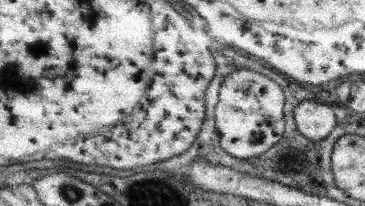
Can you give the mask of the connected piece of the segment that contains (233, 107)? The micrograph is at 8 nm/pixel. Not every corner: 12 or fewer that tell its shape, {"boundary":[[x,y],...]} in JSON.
{"boundary":[[230,74],[216,110],[222,148],[262,156],[285,138],[284,90]]}

